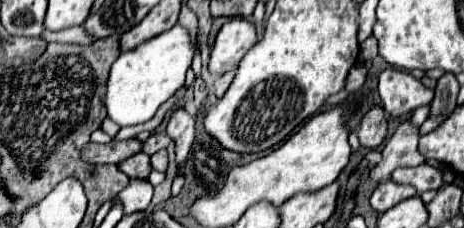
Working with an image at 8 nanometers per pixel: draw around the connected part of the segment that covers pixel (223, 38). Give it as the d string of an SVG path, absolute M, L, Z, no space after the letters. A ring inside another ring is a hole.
M230 19L222 25L218 31L210 59L208 59L208 71L222 75L226 71L234 71L240 63L240 59L246 55L248 49L256 45L256 29L252 21L248 19Z

